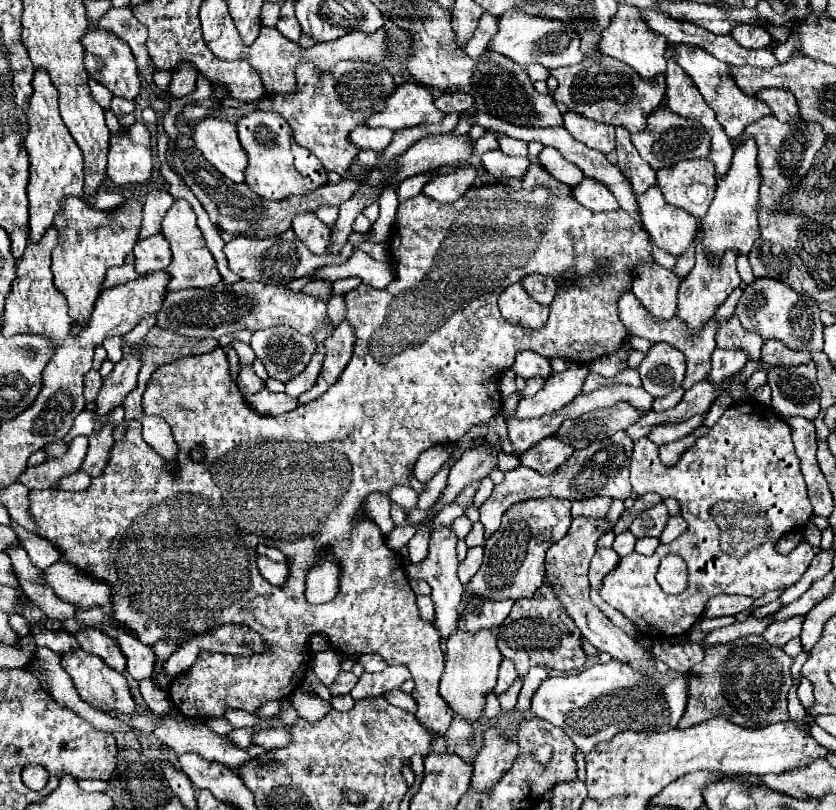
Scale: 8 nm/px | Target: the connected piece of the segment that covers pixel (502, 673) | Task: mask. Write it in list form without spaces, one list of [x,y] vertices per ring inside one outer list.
[[[503,661],[503,665],[499,667],[499,681],[497,681],[497,687],[495,687],[495,693],[499,695],[499,693],[505,693],[511,685],[513,685],[513,681],[517,679],[517,671],[515,671],[515,667],[513,667],[513,661]]]

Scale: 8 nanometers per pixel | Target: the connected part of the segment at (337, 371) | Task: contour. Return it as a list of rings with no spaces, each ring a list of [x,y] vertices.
[[[341,321],[335,333],[327,339],[327,345],[325,345],[327,353],[325,353],[323,369],[317,377],[317,383],[297,399],[297,405],[305,405],[321,397],[339,379],[339,375],[343,373],[343,369],[347,367],[353,355],[353,345],[355,345],[355,331],[351,325],[347,325],[347,321]]]

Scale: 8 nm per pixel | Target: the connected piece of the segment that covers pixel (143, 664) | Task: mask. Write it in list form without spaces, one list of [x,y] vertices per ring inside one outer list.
[[[103,627],[107,635],[115,637],[119,641],[119,647],[123,649],[127,657],[127,673],[141,681],[145,677],[151,677],[153,665],[155,665],[155,651],[151,645],[143,645],[139,639],[131,637],[125,629],[113,629],[113,627]]]

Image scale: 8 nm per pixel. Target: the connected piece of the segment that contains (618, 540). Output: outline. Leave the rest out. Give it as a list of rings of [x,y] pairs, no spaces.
[[[625,531],[625,533],[621,533],[621,535],[617,535],[615,537],[615,543],[613,543],[613,549],[617,551],[617,555],[619,557],[625,557],[625,555],[629,555],[631,551],[633,551],[633,547],[635,547],[635,537],[631,537],[631,533],[629,531]]]

